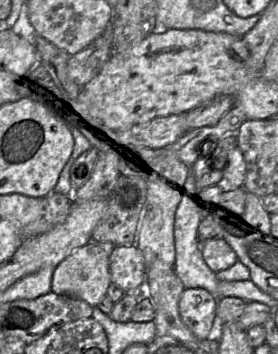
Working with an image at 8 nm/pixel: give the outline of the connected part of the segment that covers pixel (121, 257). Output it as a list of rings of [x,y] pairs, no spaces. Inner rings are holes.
[[[136,246],[114,247],[109,254],[111,284],[120,288],[124,294],[142,294],[145,289],[146,266],[144,258]]]

